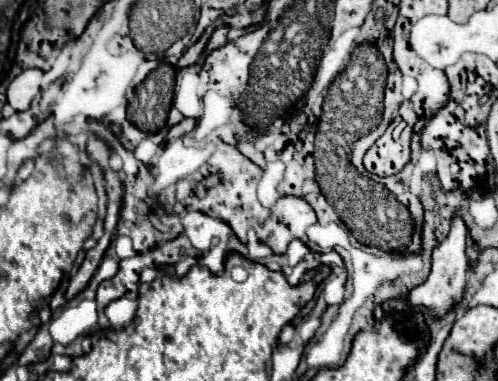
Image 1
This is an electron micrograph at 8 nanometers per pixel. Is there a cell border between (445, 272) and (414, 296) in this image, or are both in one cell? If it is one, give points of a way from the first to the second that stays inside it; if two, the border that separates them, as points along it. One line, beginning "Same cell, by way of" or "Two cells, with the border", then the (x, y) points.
Same cell, by way of (432, 285)

